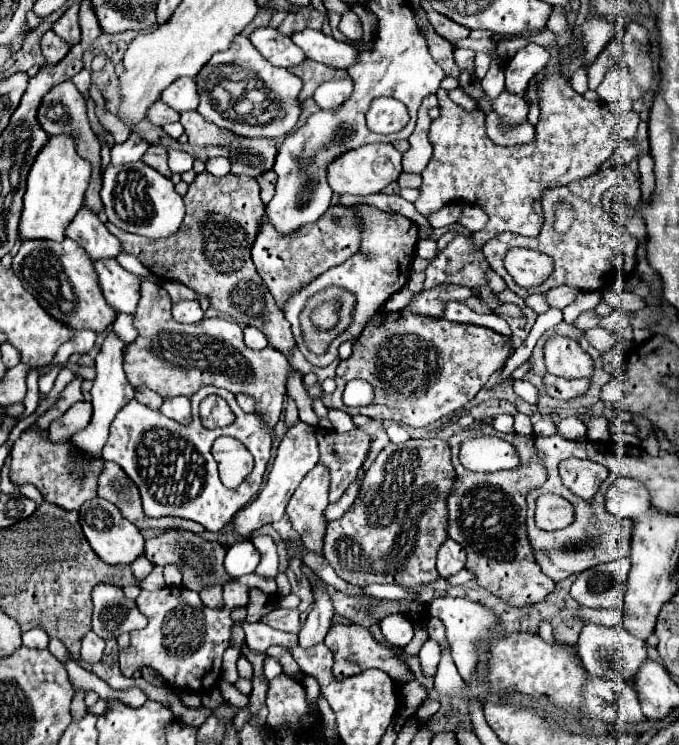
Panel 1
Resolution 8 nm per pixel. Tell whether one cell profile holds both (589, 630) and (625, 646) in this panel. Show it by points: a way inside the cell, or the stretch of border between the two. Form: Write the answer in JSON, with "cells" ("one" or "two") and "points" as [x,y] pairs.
{"cells":"one","points":[[608,638]]}

